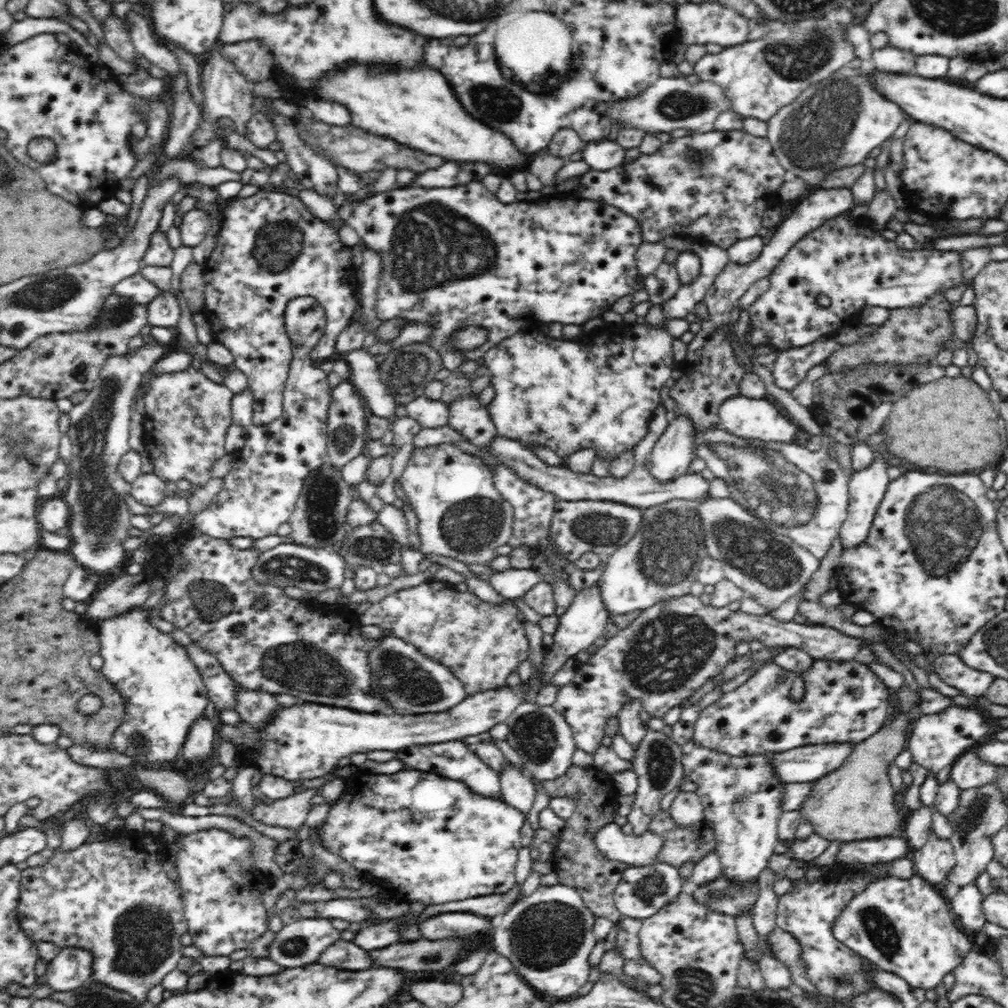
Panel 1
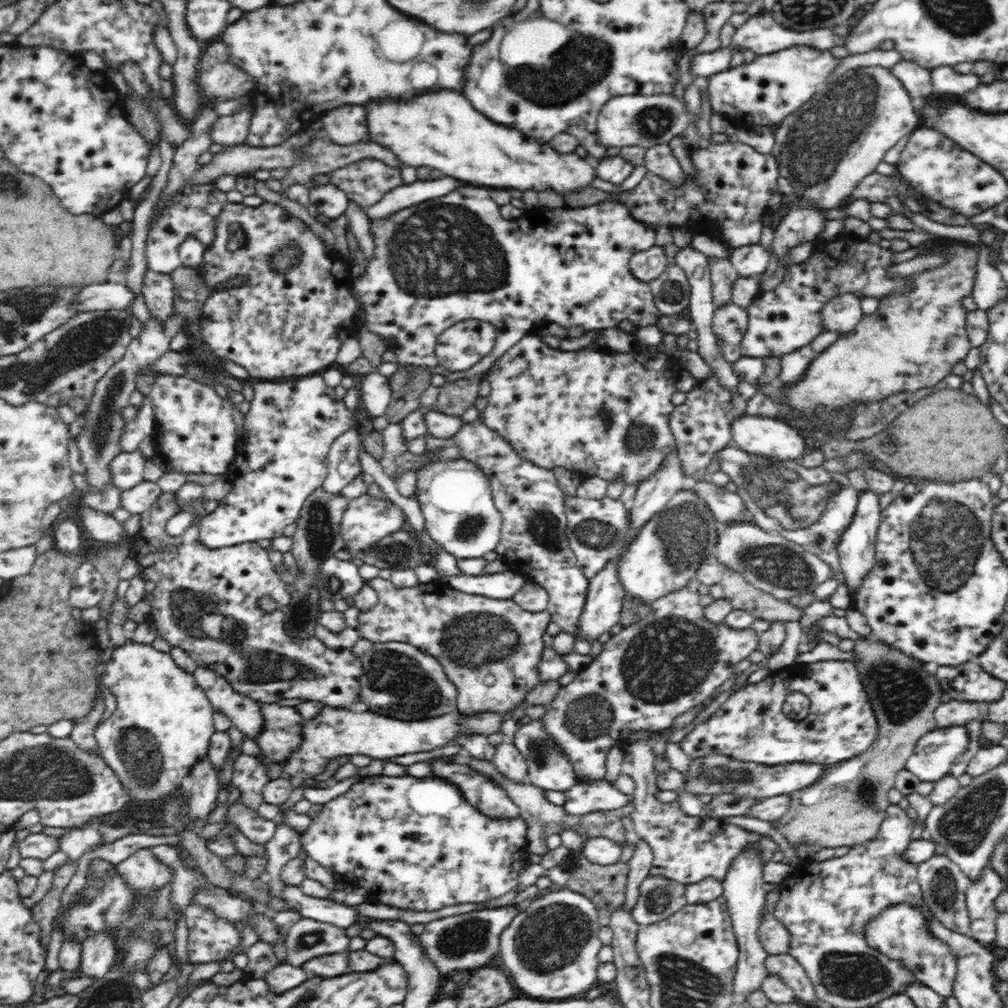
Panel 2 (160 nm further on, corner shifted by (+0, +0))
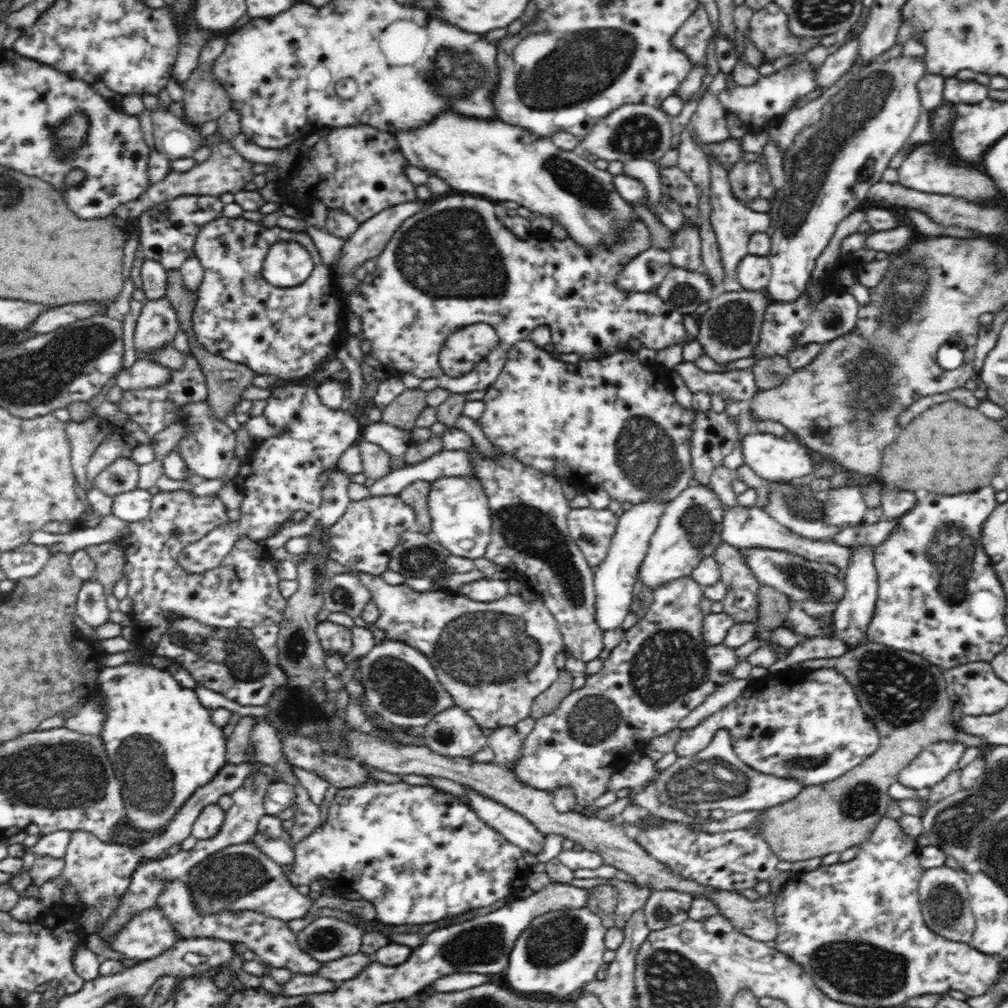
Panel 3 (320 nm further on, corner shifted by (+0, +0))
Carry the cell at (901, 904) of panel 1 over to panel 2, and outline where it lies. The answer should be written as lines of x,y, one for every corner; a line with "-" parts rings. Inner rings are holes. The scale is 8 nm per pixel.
903,903
882,910
883,912
865,927
866,943
871,948
886,954
887,958
898,960
906,969
910,969
920,984
930,987
944,998
952,996
958,959
952,955
950,947
944,941
936,939
930,933
928,922
931,921
931,916
924,915
926,906
923,904
922,907
910,907

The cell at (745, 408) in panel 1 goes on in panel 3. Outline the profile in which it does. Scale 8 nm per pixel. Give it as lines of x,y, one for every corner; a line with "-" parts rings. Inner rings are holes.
766,433
747,435
742,441
742,453
746,464
758,477
768,483
780,483
783,487
793,487
795,479
806,477
815,469
809,451
796,438
778,438

